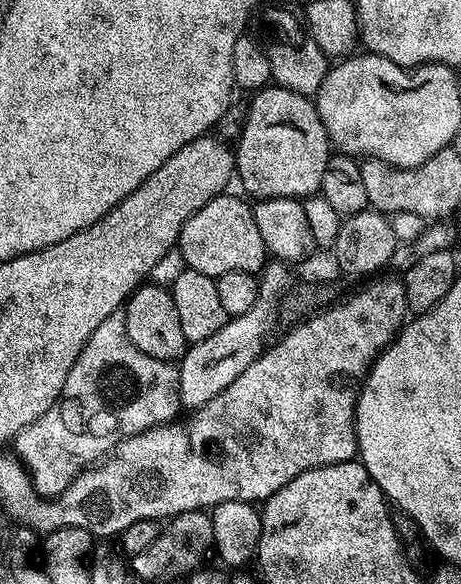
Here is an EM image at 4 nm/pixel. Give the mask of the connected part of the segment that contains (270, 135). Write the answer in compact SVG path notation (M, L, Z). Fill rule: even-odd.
M268 84L251 98L249 118L245 128L237 139L233 150L237 178L252 194L255 200L264 198L304 199L320 193L319 185L325 176L327 161L331 159L333 147L325 132L325 124L317 112L314 101L306 94L286 90L278 84Z

